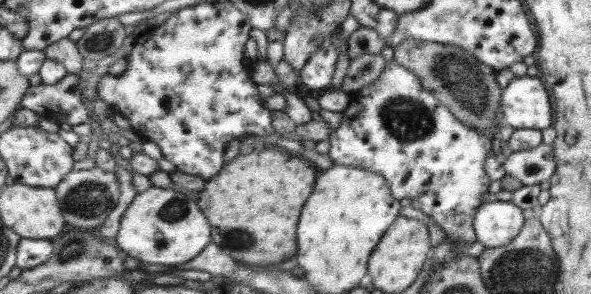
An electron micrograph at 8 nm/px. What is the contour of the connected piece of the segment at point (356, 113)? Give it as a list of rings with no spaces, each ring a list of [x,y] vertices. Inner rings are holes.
[[[389,59],[373,83],[351,96],[347,109],[342,112],[342,124],[329,135],[329,155],[334,164],[362,167],[384,175],[394,199],[410,198],[412,207],[430,216],[446,232],[446,237],[460,238],[471,244],[477,241],[473,220],[491,183],[484,167],[486,155],[492,151],[491,139],[465,127],[462,119],[458,120],[458,115],[449,110],[450,107],[444,106],[421,87],[419,77],[413,71]]]

